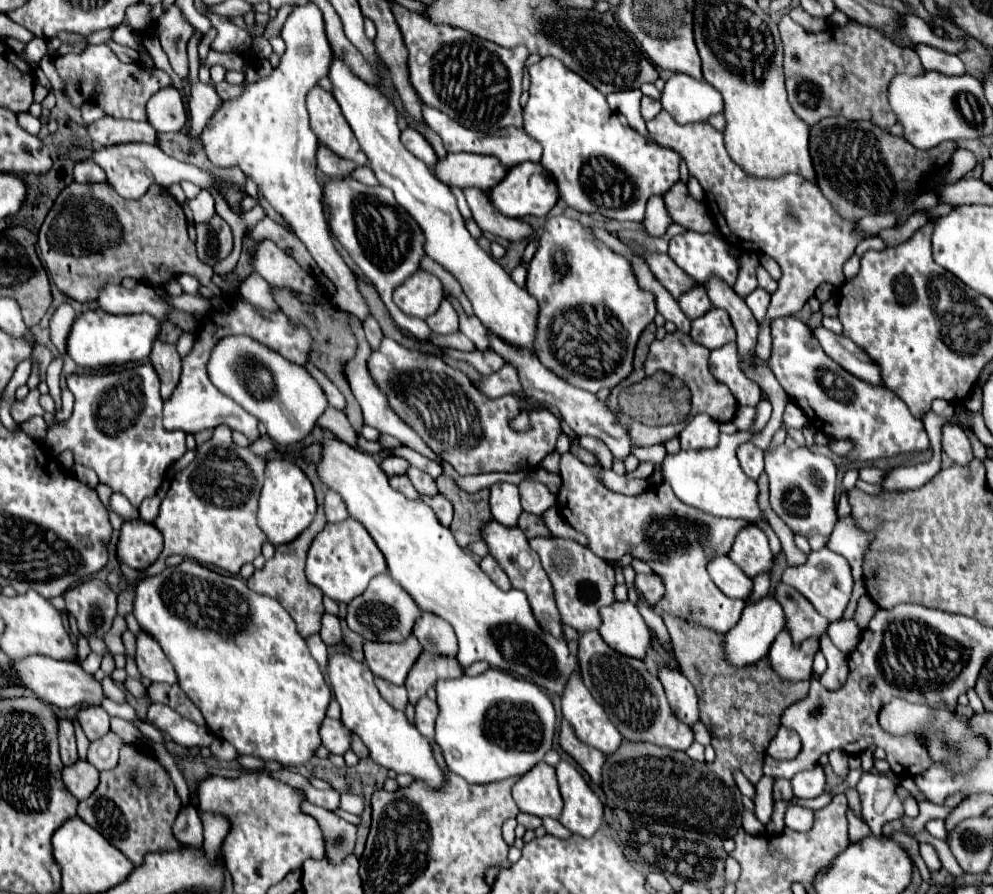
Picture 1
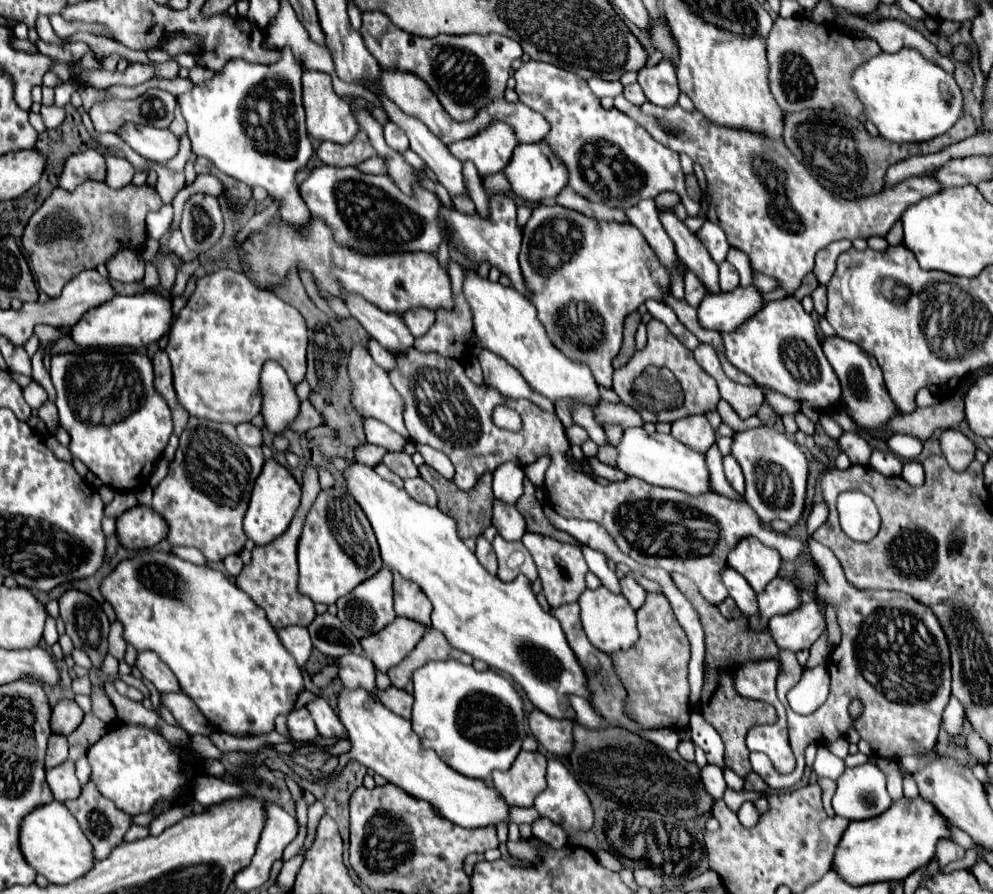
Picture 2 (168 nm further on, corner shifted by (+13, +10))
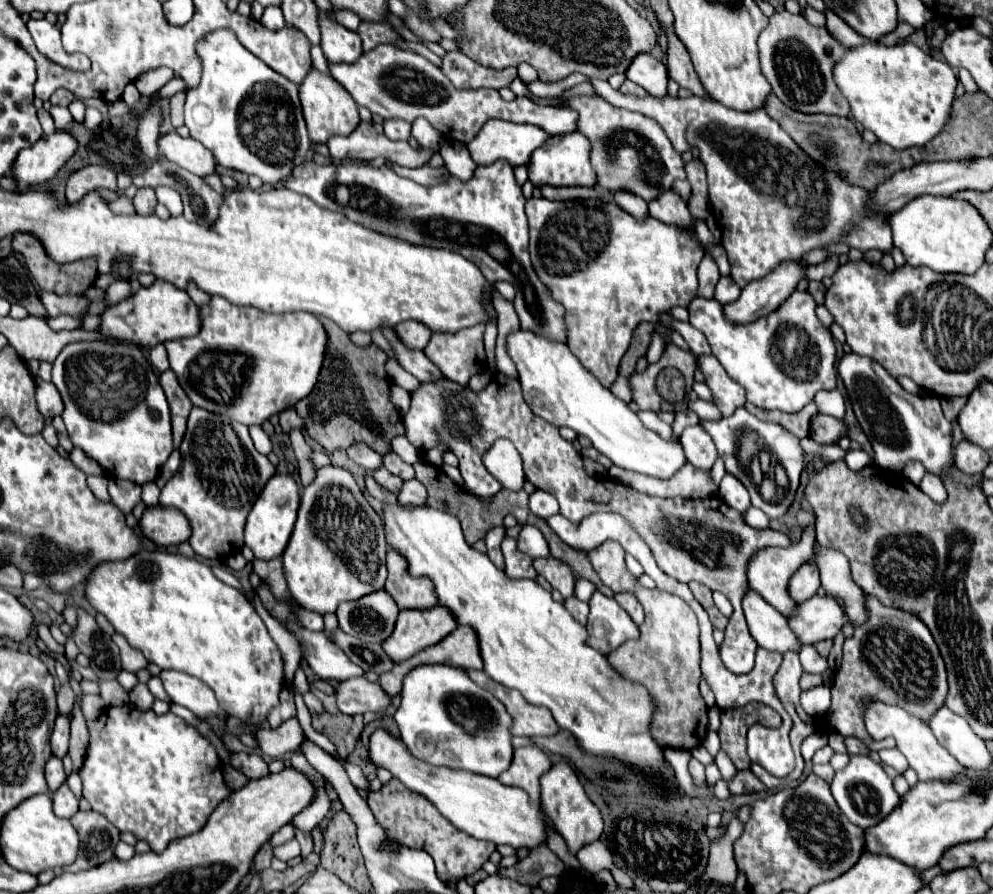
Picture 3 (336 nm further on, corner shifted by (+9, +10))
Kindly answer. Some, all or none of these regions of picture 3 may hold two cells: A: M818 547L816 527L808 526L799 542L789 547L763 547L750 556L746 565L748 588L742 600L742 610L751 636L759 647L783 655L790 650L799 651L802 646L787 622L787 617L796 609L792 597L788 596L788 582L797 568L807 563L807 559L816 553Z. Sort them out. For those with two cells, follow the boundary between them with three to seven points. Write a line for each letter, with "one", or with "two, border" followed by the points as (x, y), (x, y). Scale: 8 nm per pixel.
A: two, border (748, 587), (750, 586), (786, 617)

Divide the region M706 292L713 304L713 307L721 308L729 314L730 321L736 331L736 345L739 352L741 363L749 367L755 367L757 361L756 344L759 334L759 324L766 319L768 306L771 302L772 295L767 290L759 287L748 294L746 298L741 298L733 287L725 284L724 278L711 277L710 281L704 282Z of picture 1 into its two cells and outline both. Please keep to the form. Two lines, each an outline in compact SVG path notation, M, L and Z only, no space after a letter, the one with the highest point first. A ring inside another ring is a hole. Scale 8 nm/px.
M711 277L710 281L704 282L704 287L713 307L721 308L729 314L737 334L736 345L741 363L755 367L759 323L744 302L745 299L738 296L733 287L727 286L724 278Z
M759 287L748 294L746 298L744 298L744 302L748 305L748 308L752 310L752 314L754 314L754 318L756 318L756 322L759 324L763 323L766 319L766 313L768 312L768 306L771 302L772 295L769 294L767 290Z

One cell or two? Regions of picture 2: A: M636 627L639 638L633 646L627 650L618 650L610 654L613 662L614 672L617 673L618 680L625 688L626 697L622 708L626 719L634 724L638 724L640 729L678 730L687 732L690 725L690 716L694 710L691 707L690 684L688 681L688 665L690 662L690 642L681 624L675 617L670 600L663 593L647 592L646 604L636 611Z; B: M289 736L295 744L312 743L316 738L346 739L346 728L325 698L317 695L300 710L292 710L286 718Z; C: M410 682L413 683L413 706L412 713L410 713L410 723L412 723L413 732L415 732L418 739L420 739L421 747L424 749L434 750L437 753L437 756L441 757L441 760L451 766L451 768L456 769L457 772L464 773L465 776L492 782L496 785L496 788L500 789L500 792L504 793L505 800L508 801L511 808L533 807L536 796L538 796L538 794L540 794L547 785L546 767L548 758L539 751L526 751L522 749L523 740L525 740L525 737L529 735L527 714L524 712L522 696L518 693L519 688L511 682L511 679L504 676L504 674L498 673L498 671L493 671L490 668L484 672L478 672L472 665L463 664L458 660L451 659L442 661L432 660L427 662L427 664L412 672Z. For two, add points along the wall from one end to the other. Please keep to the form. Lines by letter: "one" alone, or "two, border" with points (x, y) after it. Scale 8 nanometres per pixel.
A: one
B: two, border (306, 707), (305, 709), (320, 735)
C: two, border (521, 748), (511, 765), (504, 770), (495, 770), (489, 780)

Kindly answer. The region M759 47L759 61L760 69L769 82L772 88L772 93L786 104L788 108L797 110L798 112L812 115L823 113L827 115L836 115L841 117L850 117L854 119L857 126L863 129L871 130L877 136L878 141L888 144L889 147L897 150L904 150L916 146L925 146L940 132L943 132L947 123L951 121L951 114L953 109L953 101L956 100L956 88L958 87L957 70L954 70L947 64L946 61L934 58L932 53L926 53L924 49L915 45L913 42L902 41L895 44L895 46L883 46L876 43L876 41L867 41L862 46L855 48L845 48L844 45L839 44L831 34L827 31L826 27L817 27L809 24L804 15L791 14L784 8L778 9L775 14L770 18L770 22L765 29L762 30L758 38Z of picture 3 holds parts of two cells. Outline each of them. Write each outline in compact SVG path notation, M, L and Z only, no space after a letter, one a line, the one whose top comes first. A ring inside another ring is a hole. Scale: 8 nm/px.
M784 8L778 9L770 18L770 22L762 30L758 38L760 69L772 88L772 93L786 104L788 108L798 112L812 115L823 113L841 117L850 117L850 104L842 95L834 79L834 65L841 60L848 51L844 45L839 44L826 27L817 27L809 24L804 15L791 14Z
M867 41L848 49L834 65L834 79L850 104L850 118L871 130L878 141L897 150L925 146L951 121L958 87L957 70L913 42L883 46Z

